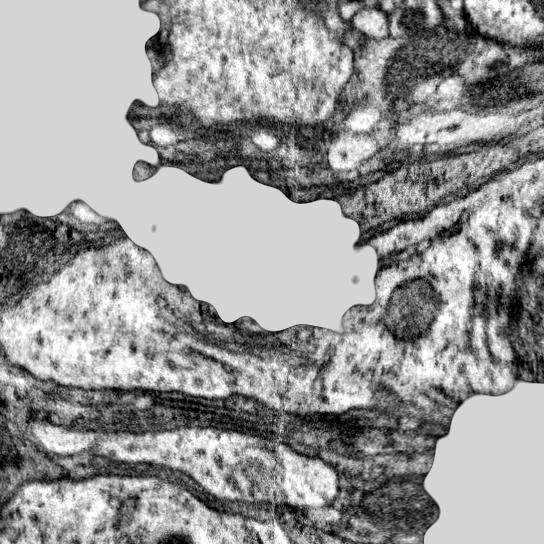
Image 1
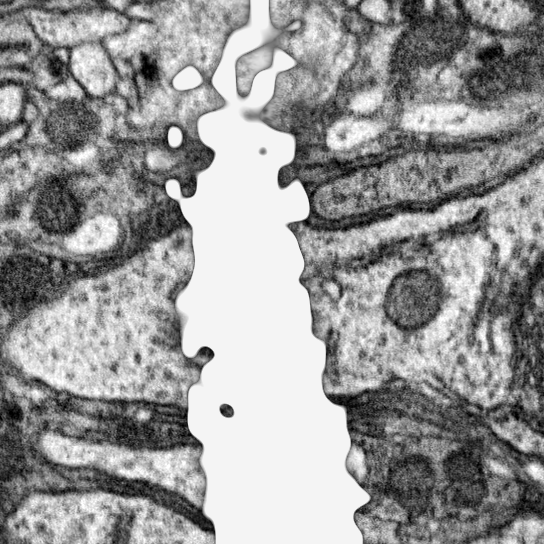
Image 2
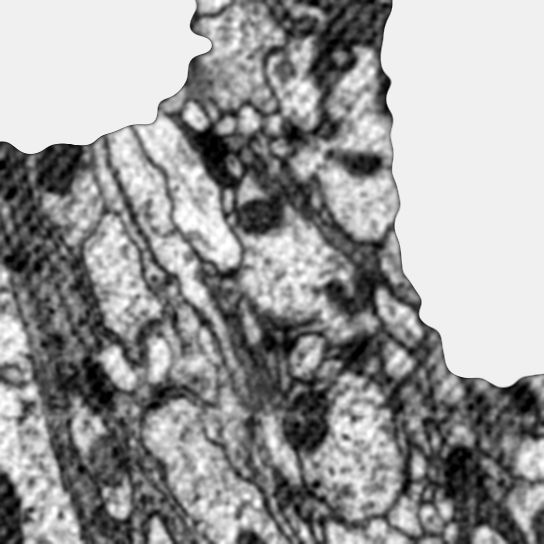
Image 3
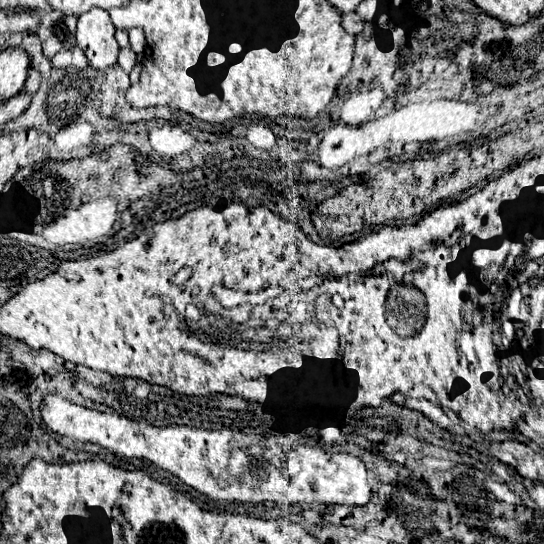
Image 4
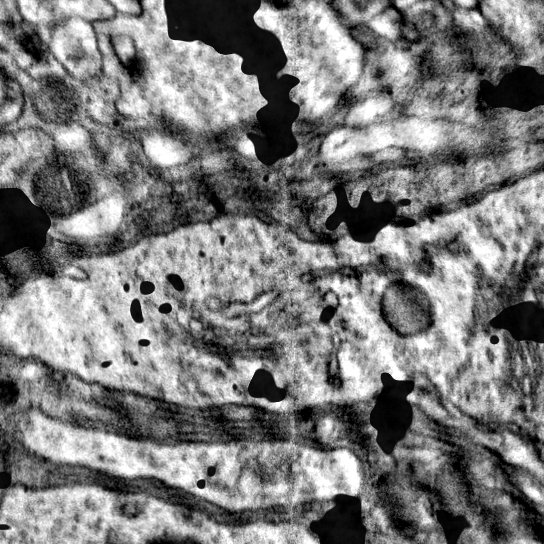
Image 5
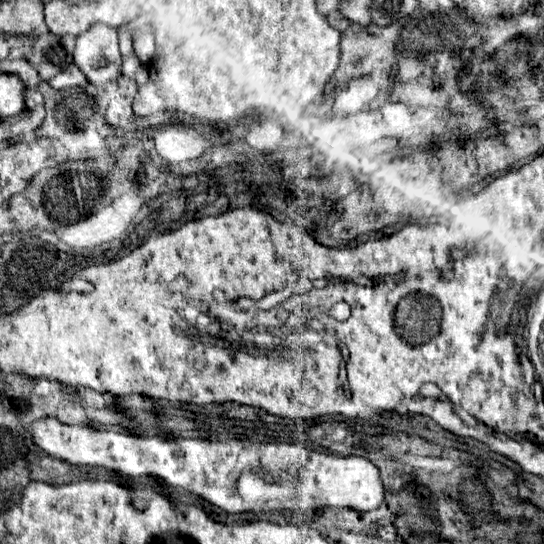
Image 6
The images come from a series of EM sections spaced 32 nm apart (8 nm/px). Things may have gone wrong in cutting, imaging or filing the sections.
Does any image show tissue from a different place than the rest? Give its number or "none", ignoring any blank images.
3

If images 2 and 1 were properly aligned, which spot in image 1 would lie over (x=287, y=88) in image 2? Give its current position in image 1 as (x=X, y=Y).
(x=291, y=98)

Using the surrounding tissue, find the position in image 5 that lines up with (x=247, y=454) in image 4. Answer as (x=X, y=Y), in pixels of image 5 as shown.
(x=258, y=462)

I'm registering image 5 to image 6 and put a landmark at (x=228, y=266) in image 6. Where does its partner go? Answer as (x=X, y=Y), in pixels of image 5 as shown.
(x=218, y=271)

